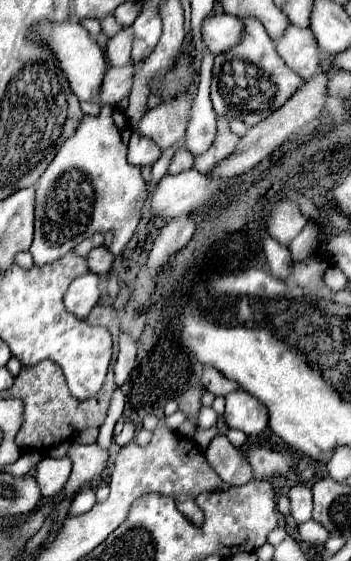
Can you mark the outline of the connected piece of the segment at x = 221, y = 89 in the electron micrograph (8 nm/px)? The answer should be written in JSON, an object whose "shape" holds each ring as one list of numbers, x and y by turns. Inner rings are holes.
{"shape":[[241,18,245,22,245,38,225,54,215,58,211,100,219,116,239,118,247,128,265,120,273,110,279,110,303,84,303,78,289,70,283,58,275,52,275,42,269,38,261,22,255,18],[259,112,265,112,265,118,259,118]]}

